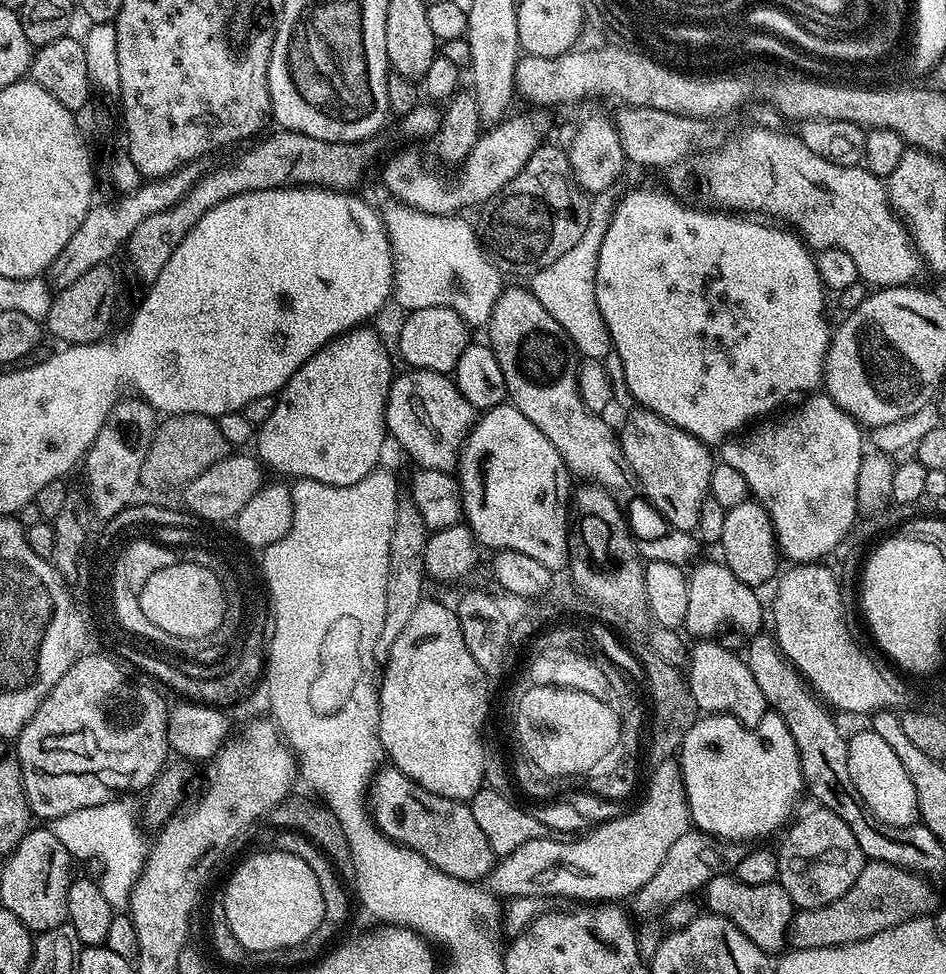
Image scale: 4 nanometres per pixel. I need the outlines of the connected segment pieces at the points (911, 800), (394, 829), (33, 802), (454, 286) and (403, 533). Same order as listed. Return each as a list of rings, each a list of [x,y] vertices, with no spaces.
[[[864,730],[850,736],[848,765],[854,790],[858,790],[862,802],[868,807],[870,814],[874,814],[876,820],[899,828],[917,823],[920,811],[918,798],[914,794],[914,782],[910,782],[902,762],[898,762],[898,754],[894,754],[894,750],[890,750],[890,745],[878,738],[878,734]]]
[[[384,766],[374,777],[374,791],[370,796],[374,805],[374,819],[380,831],[398,844],[422,854],[438,870],[459,880],[480,882],[491,877],[498,863],[486,834],[474,819],[471,807],[463,800],[442,798],[414,782],[406,774],[391,766]]]
[[[85,654],[75,660],[70,670],[62,674],[60,681],[40,703],[30,722],[15,737],[14,747],[22,766],[24,793],[37,821],[51,822],[62,818],[62,814],[74,814],[74,810],[111,804],[123,797],[120,796],[123,792],[143,793],[151,789],[152,783],[165,767],[164,759],[170,756],[170,704],[164,701],[164,692],[147,679],[144,681],[131,676],[136,674],[129,671],[119,659],[108,656]]]
[[[391,202],[382,208],[383,228],[391,248],[392,296],[408,312],[417,312],[430,306],[442,306],[458,313],[469,326],[487,325],[494,310],[494,302],[502,291],[502,273],[492,265],[480,246],[476,229],[460,216],[432,215],[420,212],[408,204]]]
[[[397,495],[394,530],[390,534],[390,558],[386,574],[386,622],[382,622],[382,640],[385,645],[390,646],[394,638],[402,634],[407,620],[414,614],[414,606],[418,606],[425,595],[424,551],[427,548],[429,535],[430,529],[426,526],[426,522],[422,522],[422,514],[418,514],[418,506],[414,504],[412,495]]]

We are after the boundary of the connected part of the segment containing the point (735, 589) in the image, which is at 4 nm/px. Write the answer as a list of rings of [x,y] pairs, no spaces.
[[[723,562],[699,564],[691,569],[693,572],[688,576],[688,603],[683,631],[701,641],[720,638],[723,632],[737,632],[743,638],[761,635],[763,628],[760,627],[766,624],[766,608],[756,597],[757,589],[743,584]]]

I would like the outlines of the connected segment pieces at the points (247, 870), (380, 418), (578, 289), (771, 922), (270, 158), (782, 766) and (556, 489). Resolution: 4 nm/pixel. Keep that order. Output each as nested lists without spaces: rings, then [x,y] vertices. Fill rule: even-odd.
[[[260,852],[232,872],[222,891],[226,920],[245,953],[271,954],[300,944],[322,922],[324,903],[314,870],[292,852]]]
[[[372,326],[351,328],[349,332],[344,332],[341,336],[333,338],[329,344],[317,350],[315,354],[292,375],[286,382],[286,386],[280,389],[276,405],[274,406],[274,414],[270,414],[270,418],[266,418],[266,422],[259,425],[258,431],[254,436],[255,455],[259,457],[269,469],[277,468],[278,471],[285,472],[286,475],[292,476],[291,478],[317,480],[323,484],[329,484],[330,486],[350,486],[354,482],[366,478],[366,474],[376,471],[378,465],[381,463],[380,451],[384,448],[384,440],[386,441],[384,411],[388,405],[388,391],[394,379],[394,371],[392,372],[392,360],[388,357],[388,348],[384,345],[383,338],[380,337],[374,329],[368,327]]]
[[[612,190],[595,193],[591,197],[592,205],[587,205],[586,208],[588,225],[582,238],[578,238],[578,242],[574,242],[574,246],[570,246],[570,250],[566,250],[566,254],[558,258],[558,262],[530,277],[530,290],[534,298],[538,298],[542,306],[546,306],[546,314],[550,314],[550,318],[554,318],[554,322],[558,322],[562,330],[566,330],[577,353],[586,360],[603,361],[604,355],[612,352],[612,339],[604,329],[604,319],[596,301],[596,267],[602,238],[606,238],[608,224],[618,203],[617,193],[614,193]]]
[[[735,874],[714,878],[702,890],[702,896],[708,899],[706,908],[709,913],[725,916],[758,950],[769,954],[780,954],[785,951],[786,941],[790,936],[794,905],[790,894],[780,883],[767,884],[766,886],[746,886]],[[785,944],[785,945],[784,945]],[[776,952],[776,953],[775,953]]]
[[[276,130],[273,136],[266,137],[261,144],[255,144],[248,146],[253,148],[246,149],[229,164],[206,173],[201,180],[199,177],[179,202],[138,222],[138,230],[134,230],[134,234],[130,234],[128,239],[126,253],[132,258],[132,264],[144,282],[154,281],[158,274],[162,274],[162,266],[170,262],[170,254],[178,250],[182,238],[186,238],[189,230],[199,220],[206,218],[206,214],[210,214],[214,206],[238,194],[275,188],[324,188],[330,192],[348,194],[363,182],[364,171],[368,168],[369,145],[364,142],[322,142],[306,134]]]
[[[708,714],[697,719],[696,725],[680,743],[678,763],[684,776],[691,823],[699,831],[709,832],[711,836],[719,836],[729,842],[756,842],[759,836],[768,836],[776,831],[779,833],[789,823],[788,815],[800,792],[802,796],[805,791],[794,738],[790,738],[790,730],[784,719],[775,714],[764,716],[756,728],[745,728],[733,716]]]
[[[505,402],[489,408],[472,425],[464,442],[464,451],[460,453],[458,479],[464,499],[463,519],[472,528],[480,546],[491,550],[518,550],[518,554],[527,554],[553,570],[569,563],[570,473],[550,438],[546,438],[546,434],[542,434],[526,414],[517,410],[515,404]]]

